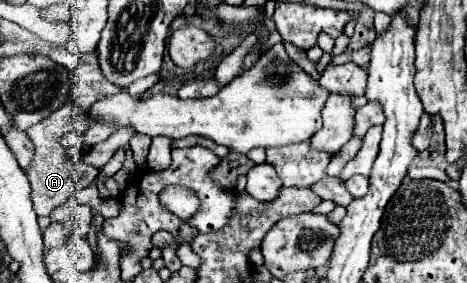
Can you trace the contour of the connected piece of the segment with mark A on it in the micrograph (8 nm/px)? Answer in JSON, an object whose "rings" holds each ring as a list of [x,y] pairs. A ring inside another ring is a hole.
{"rings":[[[61,108],[55,114],[49,114],[45,120],[33,124],[27,130],[27,136],[31,138],[33,146],[35,146],[35,156],[27,168],[27,178],[31,182],[31,200],[33,200],[33,210],[37,212],[37,216],[49,216],[55,208],[63,206],[77,188],[81,186],[89,186],[99,170],[89,166],[89,164],[73,164],[73,156],[65,154],[67,150],[59,146],[59,138],[63,134],[67,134],[71,130],[73,124],[79,124],[79,118],[75,116],[73,108]]]}

